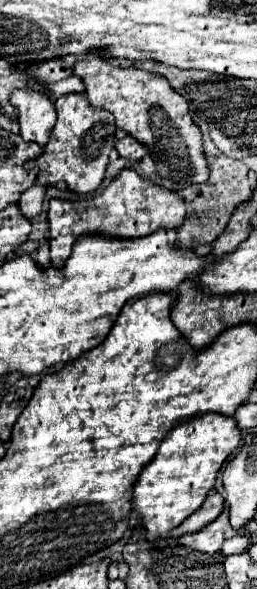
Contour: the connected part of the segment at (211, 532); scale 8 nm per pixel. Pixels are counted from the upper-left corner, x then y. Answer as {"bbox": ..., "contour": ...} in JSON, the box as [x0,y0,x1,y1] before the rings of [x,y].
{"bbox":[179,509,237,553],"contour":[[[223,509],[213,523],[209,523],[205,529],[199,529],[197,533],[187,533],[179,537],[179,543],[201,553],[217,553],[223,541],[233,535],[237,535],[237,531],[233,531],[233,527],[229,525],[229,511]]]}

